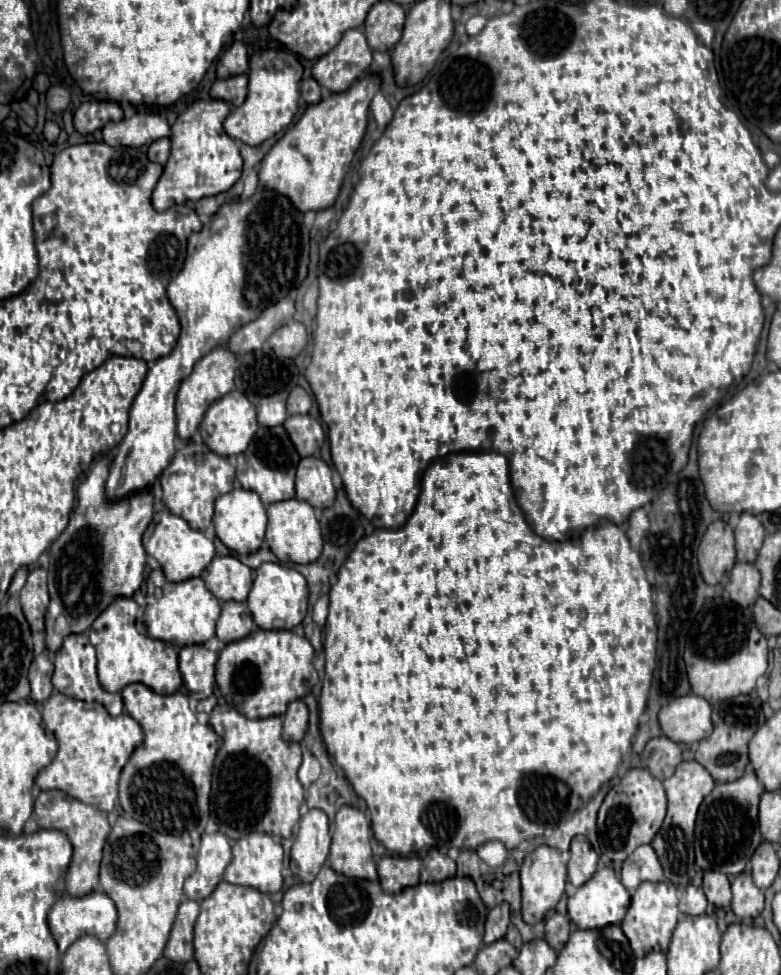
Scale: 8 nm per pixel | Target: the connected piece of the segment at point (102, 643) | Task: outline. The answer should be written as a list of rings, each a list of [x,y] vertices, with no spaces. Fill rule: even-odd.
[[[120,597],[88,629],[90,643],[98,655],[98,677],[100,685],[110,691],[122,691],[130,683],[144,683],[156,693],[170,695],[180,689],[182,675],[178,671],[178,653],[170,643],[154,641],[148,637],[144,627],[144,609],[134,599]]]

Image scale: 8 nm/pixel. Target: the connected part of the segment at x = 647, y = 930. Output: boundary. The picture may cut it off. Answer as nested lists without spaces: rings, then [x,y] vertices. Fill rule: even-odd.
[[[644,881],[632,895],[632,903],[630,909],[626,913],[626,917],[622,919],[622,931],[630,941],[630,947],[634,951],[636,957],[644,957],[646,953],[658,949],[662,953],[666,953],[668,945],[670,945],[670,937],[672,931],[678,923],[678,889],[664,881],[664,883],[650,883]]]

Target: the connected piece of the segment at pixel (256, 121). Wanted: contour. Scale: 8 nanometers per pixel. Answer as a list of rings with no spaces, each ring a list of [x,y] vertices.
[[[266,49],[250,57],[248,71],[248,97],[236,107],[224,121],[224,131],[232,139],[240,139],[248,145],[260,145],[290,125],[298,111],[298,83],[302,77],[302,65],[290,51]]]

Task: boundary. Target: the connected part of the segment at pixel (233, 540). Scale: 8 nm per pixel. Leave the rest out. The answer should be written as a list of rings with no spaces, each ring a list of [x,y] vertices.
[[[234,487],[230,493],[224,493],[216,499],[214,507],[214,527],[216,537],[232,551],[240,555],[248,555],[260,549],[266,531],[266,507],[260,503],[260,497],[254,491],[244,491],[242,487]]]

